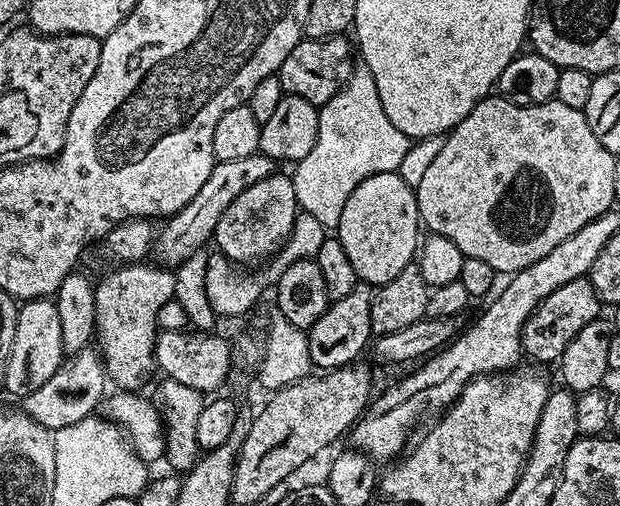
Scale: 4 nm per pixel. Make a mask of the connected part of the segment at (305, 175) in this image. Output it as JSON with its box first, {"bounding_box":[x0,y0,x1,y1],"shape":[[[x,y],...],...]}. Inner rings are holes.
{"bounding_box":[291,64,411,228],"shape":[[[363,64],[354,65],[353,74],[341,85],[339,92],[331,96],[331,100],[319,107],[317,115],[319,136],[315,148],[292,167],[291,177],[300,213],[310,214],[321,226],[335,228],[339,216],[343,216],[347,196],[351,196],[363,180],[376,174],[400,171],[411,139],[387,120],[387,112],[383,112],[383,103],[375,88],[375,76],[371,76]]]}

